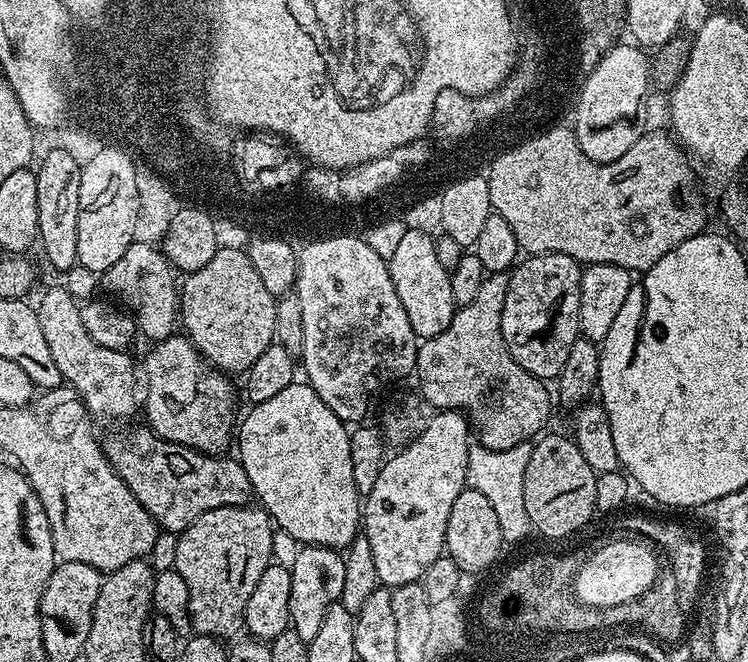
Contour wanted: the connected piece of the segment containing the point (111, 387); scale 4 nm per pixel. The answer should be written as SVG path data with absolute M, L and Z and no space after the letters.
M56 286L48 289L43 298L43 302L48 304L41 307L40 317L43 326L43 333L46 339L46 346L50 349L50 356L54 360L55 366L60 372L61 379L70 384L72 390L80 397L84 405L88 408L88 413L95 419L116 420L126 418L133 414L138 408L138 394L134 392L134 362L128 356L128 352L120 349L110 350L109 347L100 346L91 338L86 331L84 321L78 304L75 304L71 294L64 288Z

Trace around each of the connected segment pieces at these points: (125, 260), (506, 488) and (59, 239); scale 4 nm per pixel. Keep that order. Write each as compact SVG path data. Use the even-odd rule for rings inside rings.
M133 241L131 246L102 274L107 290L132 314L141 333L148 334L152 342L168 339L175 333L179 319L179 291L174 284L174 270L161 249L153 244Z
M479 442L469 443L466 454L467 487L478 490L494 506L498 514L498 526L502 526L502 538L514 540L524 535L528 528L528 518L524 512L521 499L521 483L526 478L526 462L530 462L532 444L519 444L510 446L510 450L490 450Z
M54 150L47 154L35 169L38 182L38 237L39 247L44 247L44 256L52 268L68 272L78 264L78 190L80 189L80 167L66 150Z

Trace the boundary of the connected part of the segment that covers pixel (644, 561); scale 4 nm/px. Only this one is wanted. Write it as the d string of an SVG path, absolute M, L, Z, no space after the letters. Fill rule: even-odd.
M635 539L612 540L593 551L584 562L584 573L576 579L576 599L586 607L601 607L604 602L631 603L645 595L656 579L658 556L647 543L635 544Z

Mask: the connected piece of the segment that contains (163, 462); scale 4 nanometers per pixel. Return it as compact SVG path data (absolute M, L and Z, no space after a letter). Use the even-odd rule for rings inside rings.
M141 426L137 432L132 428L125 432L112 432L108 437L103 437L102 447L104 457L118 478L126 482L130 494L146 506L163 531L179 534L206 510L244 506L253 499L250 478L246 478L246 470L239 459L227 460L229 457L224 454L207 456L205 452L172 444L147 427Z

